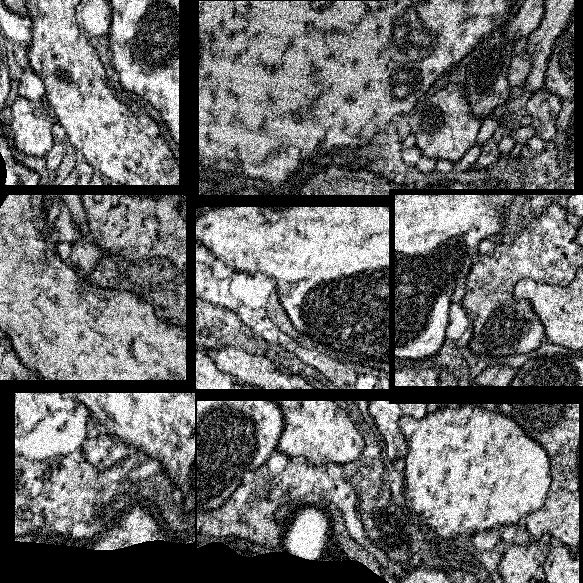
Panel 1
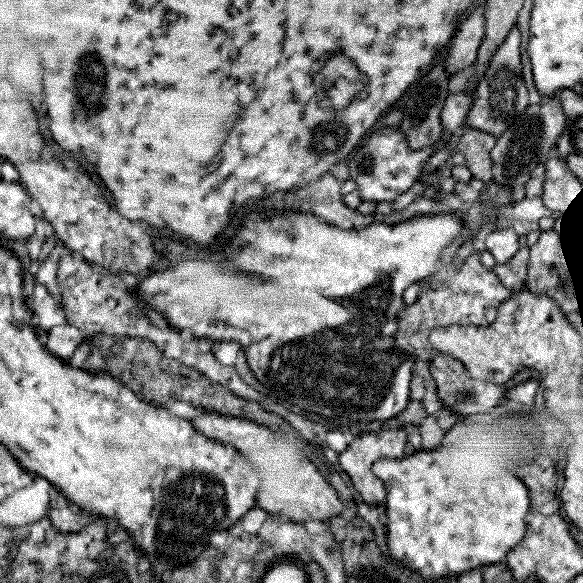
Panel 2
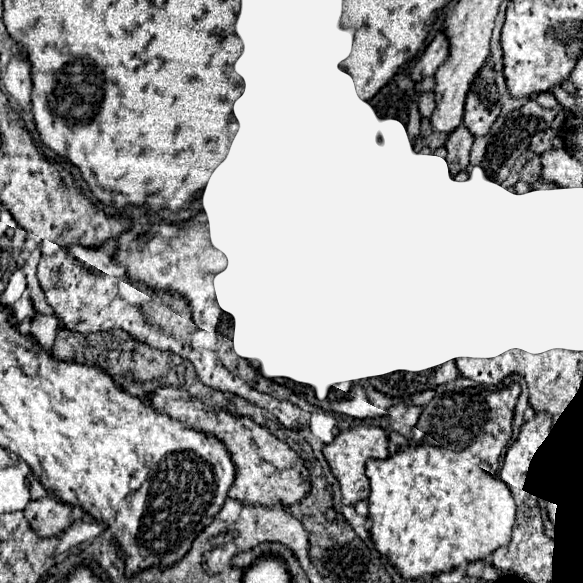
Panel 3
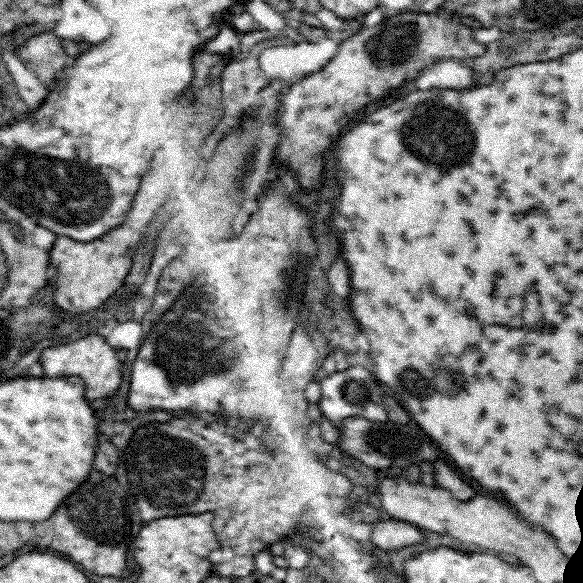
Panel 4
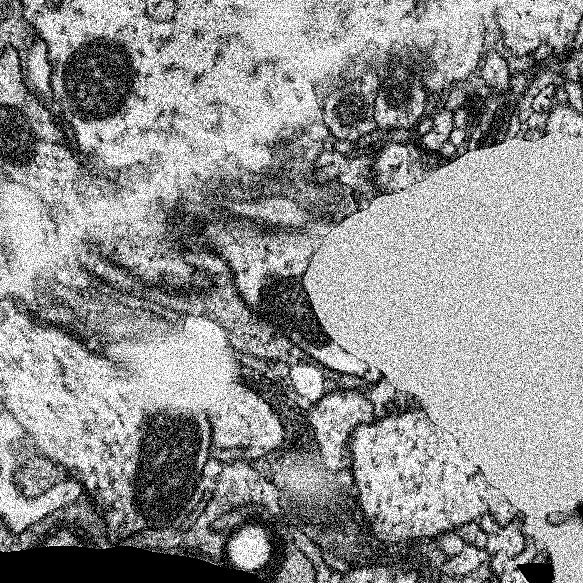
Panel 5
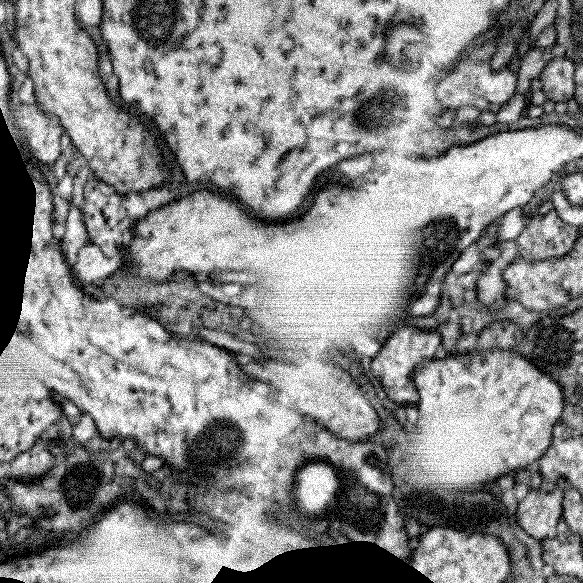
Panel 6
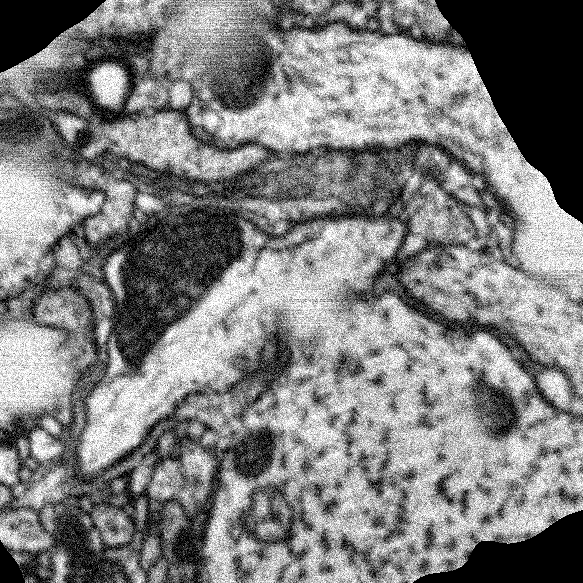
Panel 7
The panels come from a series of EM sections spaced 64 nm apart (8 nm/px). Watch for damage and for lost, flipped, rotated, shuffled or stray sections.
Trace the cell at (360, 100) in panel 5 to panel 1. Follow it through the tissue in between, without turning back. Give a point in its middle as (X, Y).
(446, 129)

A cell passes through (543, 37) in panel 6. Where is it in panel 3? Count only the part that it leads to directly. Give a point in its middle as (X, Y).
(427, 102)

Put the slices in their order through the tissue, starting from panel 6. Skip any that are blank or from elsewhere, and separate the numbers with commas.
6, 7, 2, 1, 3, 4, 5

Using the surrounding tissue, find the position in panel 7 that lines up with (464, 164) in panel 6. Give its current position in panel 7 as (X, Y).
(153, 412)

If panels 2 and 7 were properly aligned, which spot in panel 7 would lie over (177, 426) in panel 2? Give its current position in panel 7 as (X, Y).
(293, 137)

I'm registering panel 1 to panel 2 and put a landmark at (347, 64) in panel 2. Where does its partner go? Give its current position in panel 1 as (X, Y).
(419, 16)

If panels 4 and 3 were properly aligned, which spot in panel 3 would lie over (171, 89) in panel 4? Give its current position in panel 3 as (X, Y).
(87, 381)

